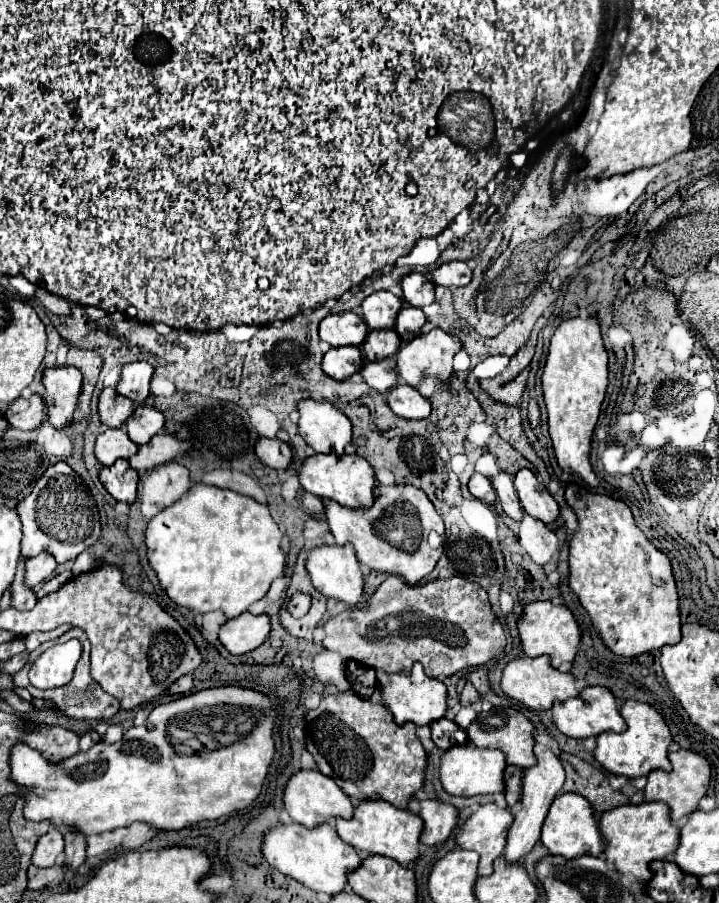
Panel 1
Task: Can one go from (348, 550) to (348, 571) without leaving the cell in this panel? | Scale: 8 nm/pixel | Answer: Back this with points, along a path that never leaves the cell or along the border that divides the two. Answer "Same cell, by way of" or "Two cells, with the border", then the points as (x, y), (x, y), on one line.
Same cell, by way of (350, 561)

